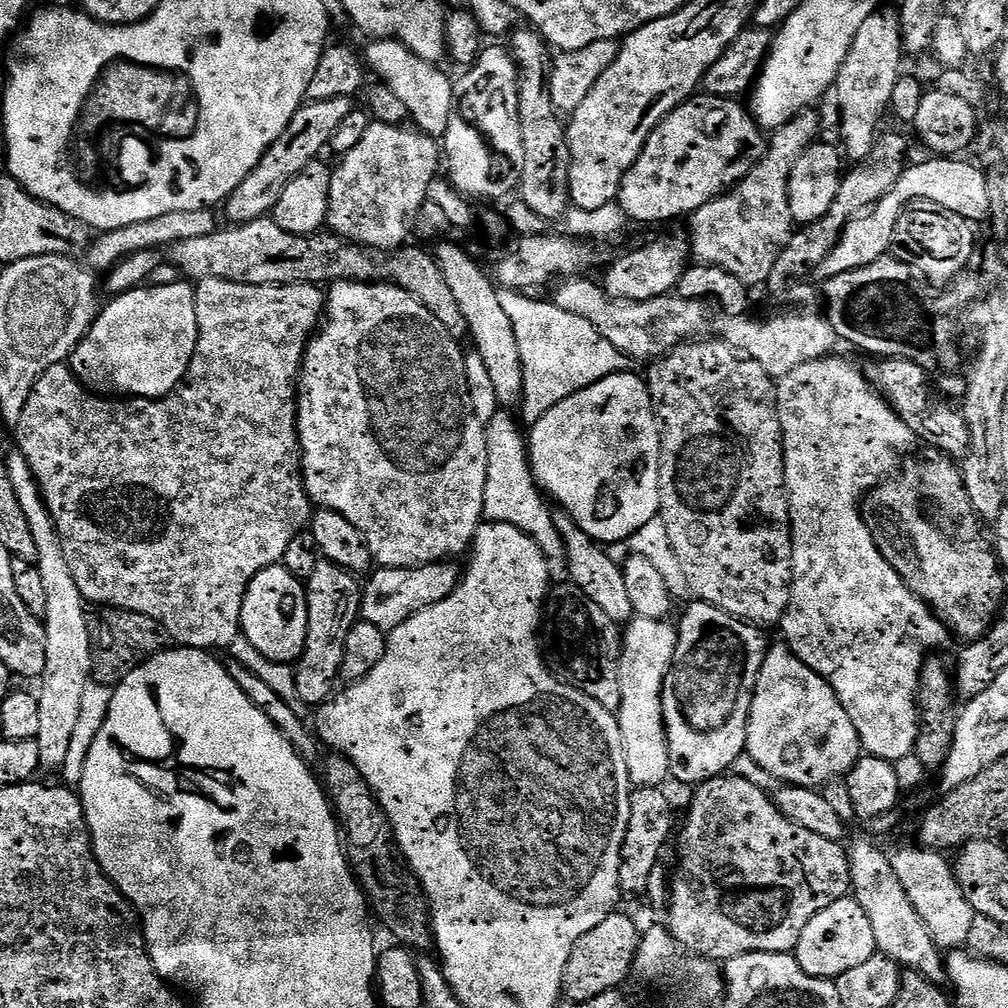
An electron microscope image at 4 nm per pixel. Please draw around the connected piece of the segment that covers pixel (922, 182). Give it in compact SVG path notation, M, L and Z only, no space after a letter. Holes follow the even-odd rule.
M964 158L928 159L932 160L924 160L921 164L909 163L905 167L902 178L894 182L894 190L887 192L867 212L855 216L845 226L838 242L830 250L830 254L826 254L826 258L822 258L822 262L814 270L817 281L823 282L838 274L846 274L850 270L870 266L878 262L878 258L889 255L894 238L894 226L898 226L898 218L904 215L913 202L927 202L937 209L953 212L973 222L984 219L987 221L993 215L991 212L992 204L994 208L994 188L993 185L992 188L988 185L982 169L960 160ZM911 200L916 201L911 202Z

